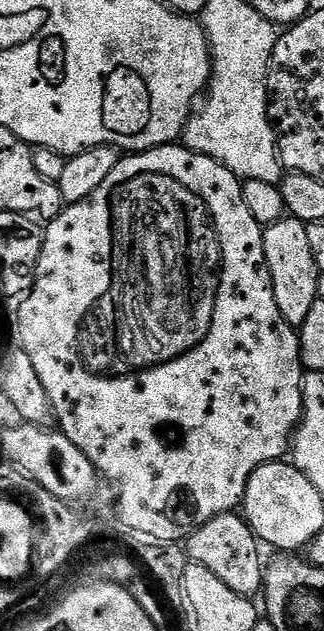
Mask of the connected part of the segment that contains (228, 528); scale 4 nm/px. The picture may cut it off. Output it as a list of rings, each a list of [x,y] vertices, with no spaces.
[[[239,514],[218,516],[188,536],[185,549],[188,561],[198,562],[205,570],[211,570],[237,594],[255,598],[261,592],[261,564],[259,568],[260,541],[256,540],[247,521]]]

